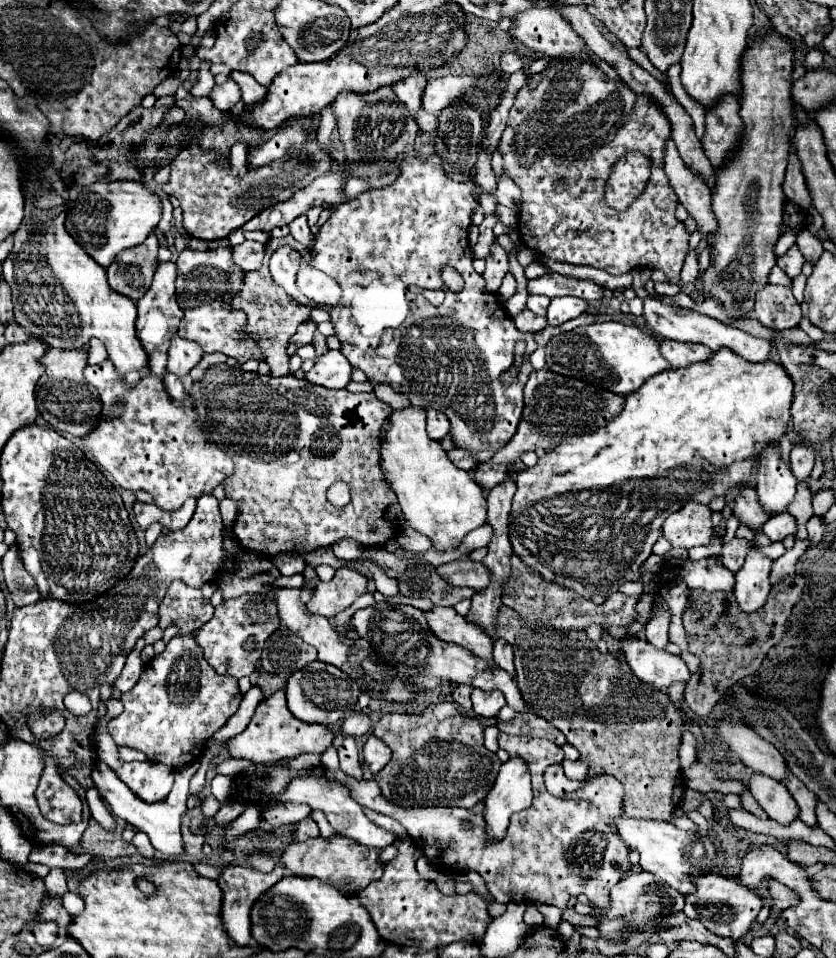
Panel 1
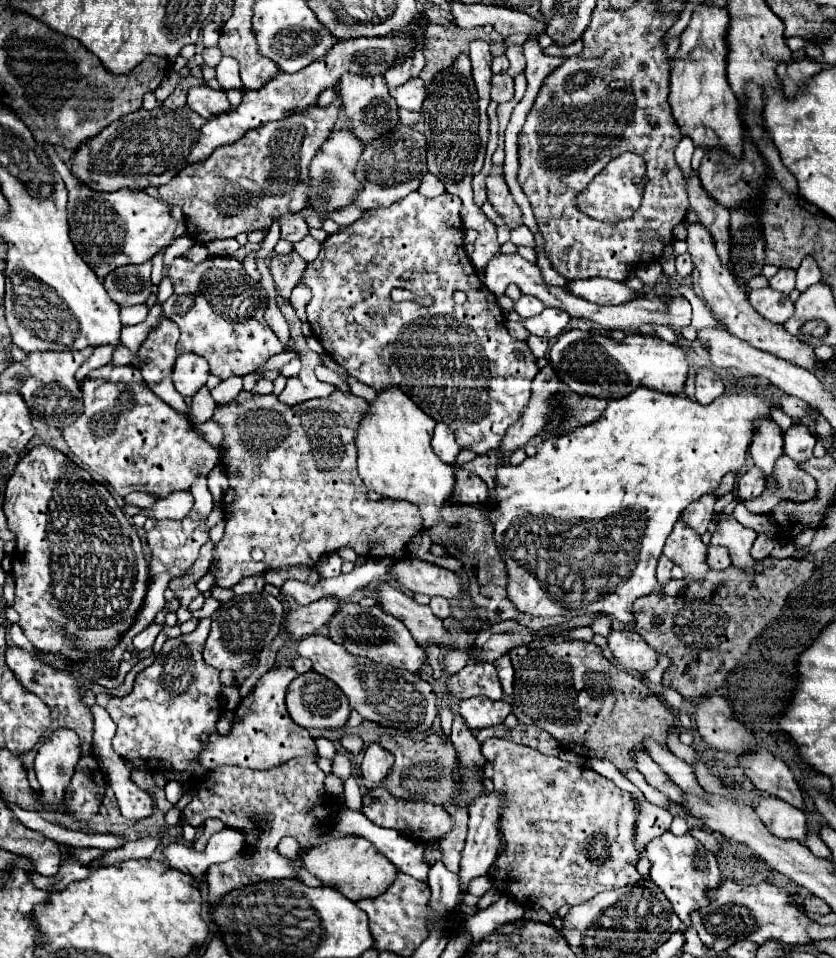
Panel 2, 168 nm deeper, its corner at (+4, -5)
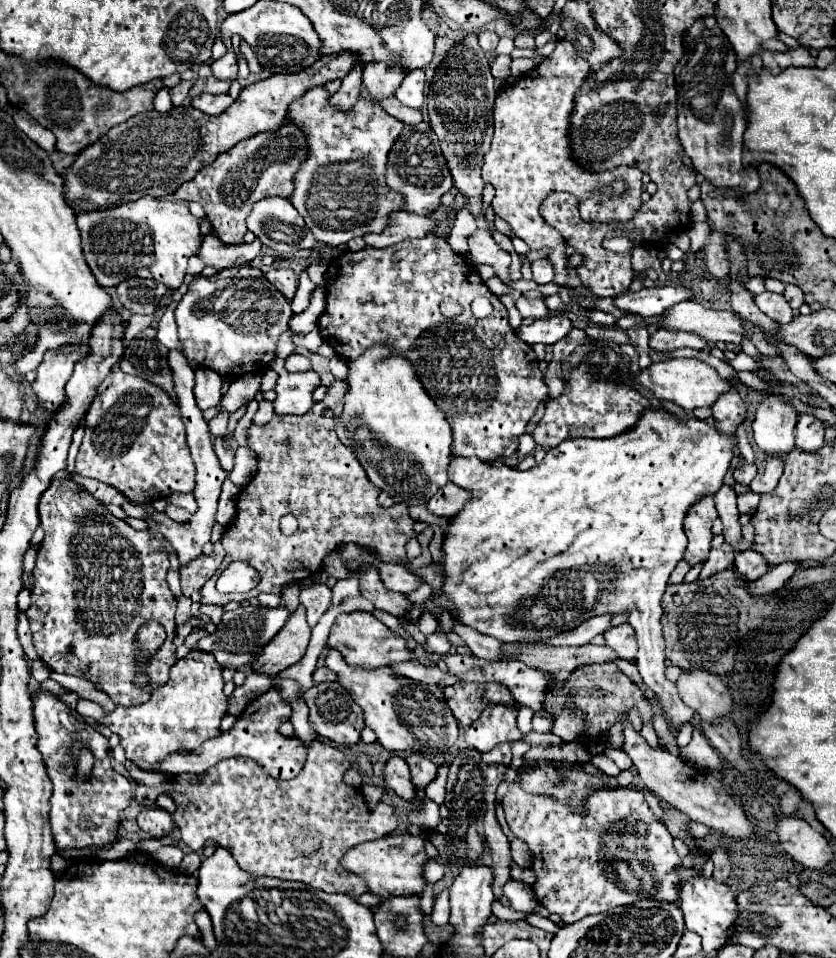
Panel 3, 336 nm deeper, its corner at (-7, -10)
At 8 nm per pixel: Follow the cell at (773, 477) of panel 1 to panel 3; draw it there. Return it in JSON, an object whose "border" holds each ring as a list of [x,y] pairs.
{"border":[[[774,395],[766,397],[760,403],[756,419],[752,423],[756,445],[770,457],[788,455],[790,451],[796,449],[794,443],[796,421],[798,415],[790,405],[786,405],[782,399],[776,399]]]}

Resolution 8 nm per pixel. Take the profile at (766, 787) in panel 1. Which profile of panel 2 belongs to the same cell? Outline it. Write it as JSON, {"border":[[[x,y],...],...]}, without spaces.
{"border":[[[767,796],[759,802],[755,812],[769,828],[769,832],[781,840],[803,840],[807,834],[805,812],[785,804],[783,800]]]}

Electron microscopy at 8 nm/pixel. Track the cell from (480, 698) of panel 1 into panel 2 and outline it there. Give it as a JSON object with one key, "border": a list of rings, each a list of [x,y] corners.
{"border":[[[485,696],[467,698],[459,704],[459,714],[465,718],[467,728],[471,730],[483,730],[501,724],[507,714],[511,712],[511,706],[503,700],[489,700]]]}

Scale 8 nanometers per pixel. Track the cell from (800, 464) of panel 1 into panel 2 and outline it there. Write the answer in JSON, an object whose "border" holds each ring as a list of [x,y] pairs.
{"border":[[[791,424],[783,432],[783,438],[785,438],[785,454],[795,464],[801,464],[801,462],[805,462],[807,458],[813,456],[813,446],[815,446],[817,438],[815,438],[815,434],[807,426]]]}

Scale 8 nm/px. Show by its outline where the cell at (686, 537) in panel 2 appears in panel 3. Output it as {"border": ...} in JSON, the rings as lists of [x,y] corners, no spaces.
{"border":[[[704,497],[698,501],[684,519],[684,531],[688,535],[688,547],[684,551],[684,561],[688,565],[698,565],[708,559],[712,543],[712,523],[718,517],[714,497]]]}

